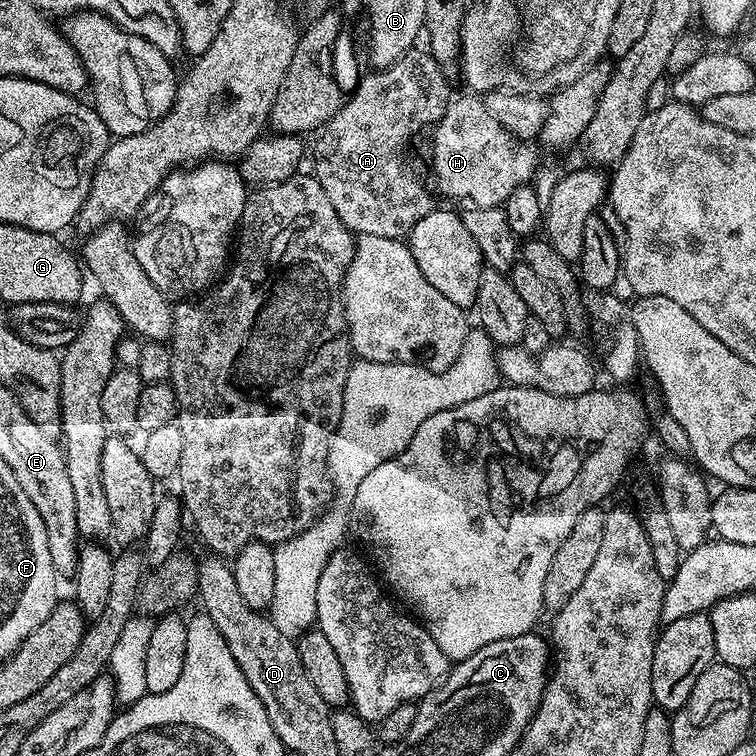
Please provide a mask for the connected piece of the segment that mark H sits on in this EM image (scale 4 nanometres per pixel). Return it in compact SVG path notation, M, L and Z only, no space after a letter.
M449 102L442 118L431 129L432 135L432 176L436 179L435 191L448 200L457 200L461 206L474 208L499 208L510 198L510 193L519 184L529 183L538 171L532 144L516 139L488 113L483 103L456 104Z

